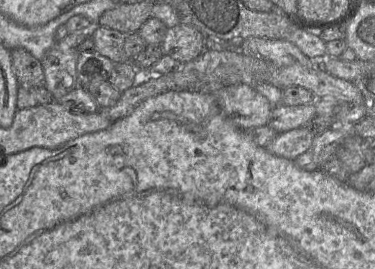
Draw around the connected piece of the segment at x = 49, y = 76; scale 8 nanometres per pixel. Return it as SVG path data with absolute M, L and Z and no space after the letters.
M56 42L40 61L45 87L52 94L53 101L80 87L76 73L77 56L77 50L61 49Z

